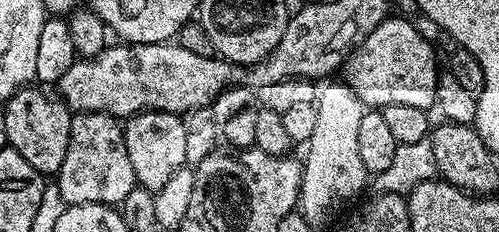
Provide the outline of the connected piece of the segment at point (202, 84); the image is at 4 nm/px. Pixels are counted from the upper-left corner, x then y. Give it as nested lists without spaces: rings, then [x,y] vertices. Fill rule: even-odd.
[[[179,42],[108,45],[92,58],[77,58],[58,84],[59,98],[74,113],[104,111],[107,115],[131,117],[141,111],[168,111],[180,115],[195,107],[211,108],[224,88],[245,82],[245,68],[215,54],[199,55],[182,49]]]

